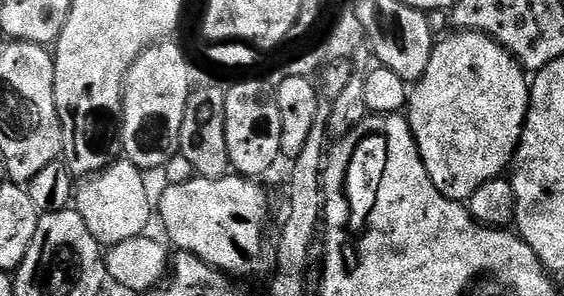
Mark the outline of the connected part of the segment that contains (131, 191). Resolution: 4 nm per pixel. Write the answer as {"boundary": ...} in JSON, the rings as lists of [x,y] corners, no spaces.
{"boundary":[[[118,159],[108,168],[88,177],[76,189],[75,210],[87,222],[87,230],[102,246],[127,242],[127,238],[146,235],[149,219],[154,219],[155,204],[149,201],[149,188],[145,185],[146,173],[136,168],[130,160]]]}

